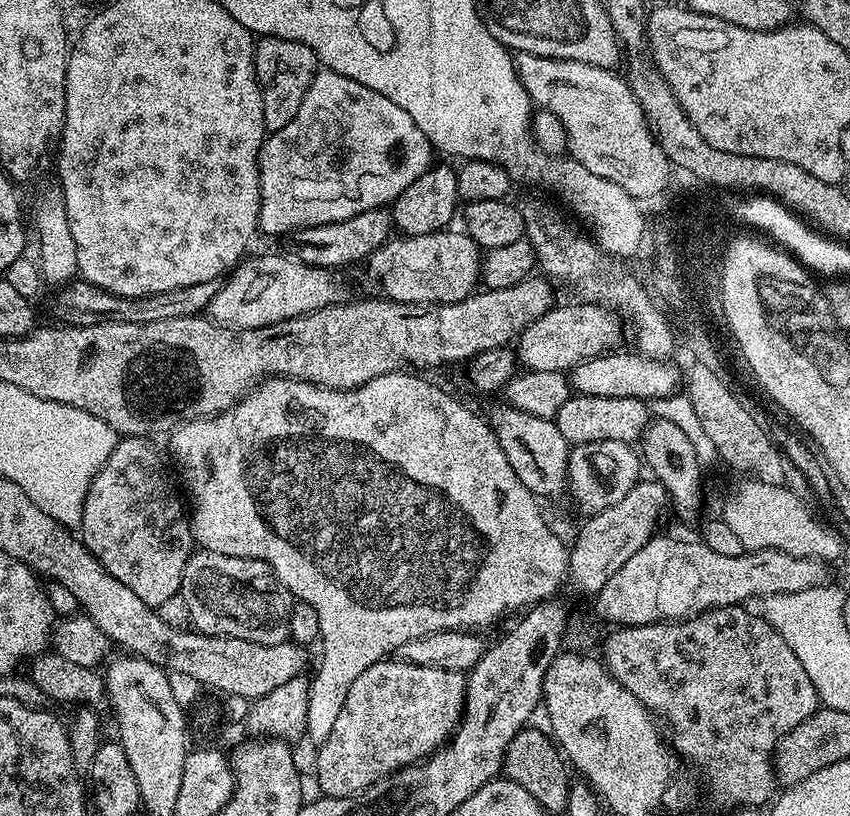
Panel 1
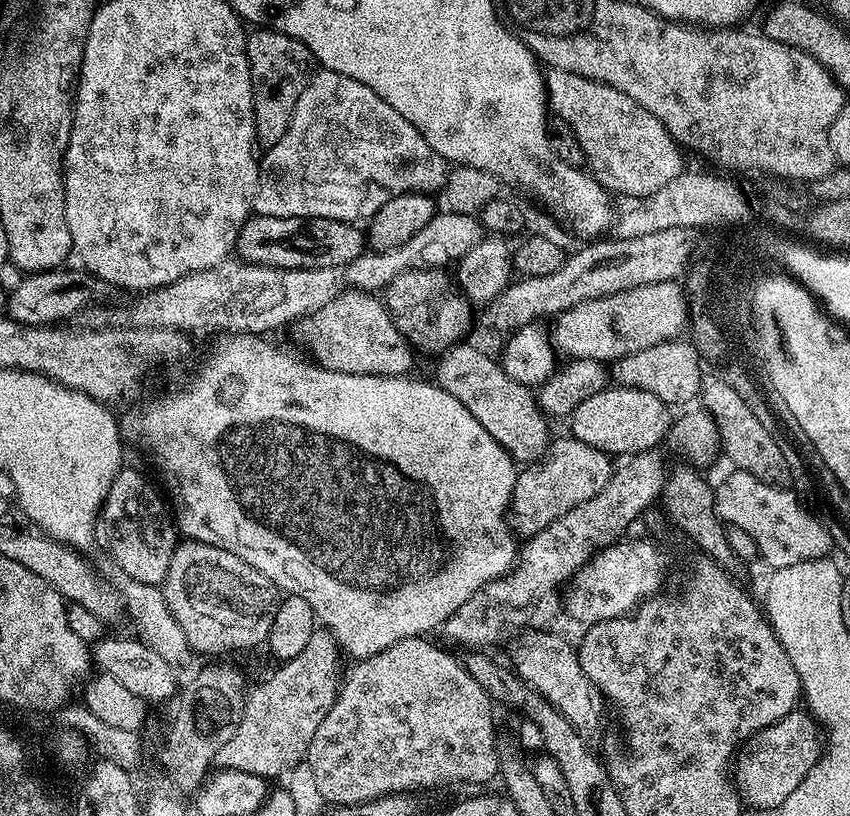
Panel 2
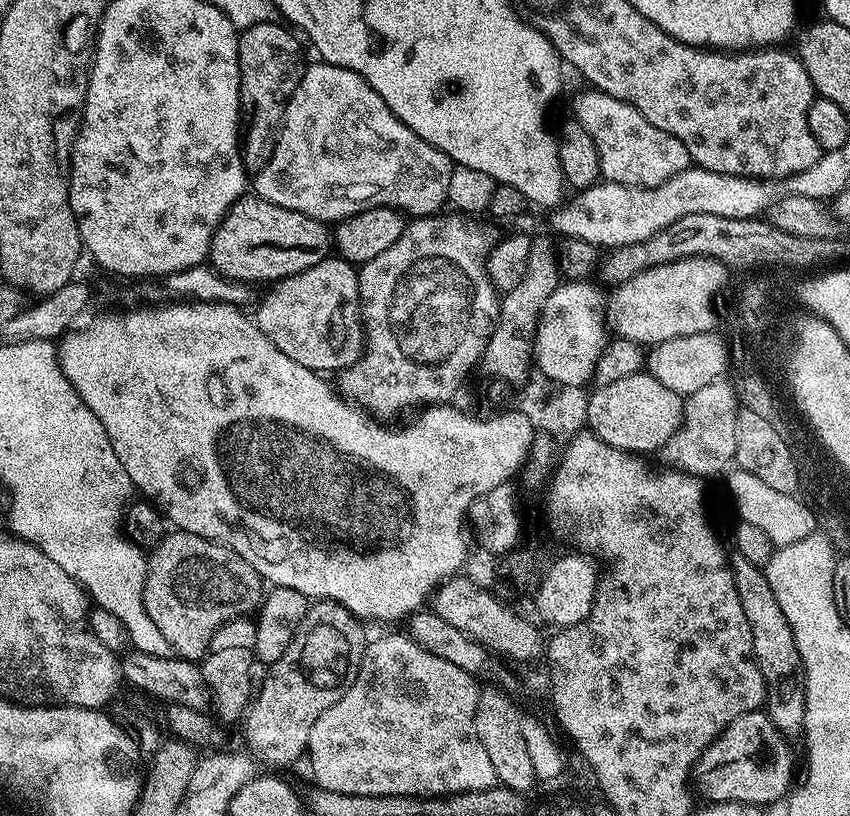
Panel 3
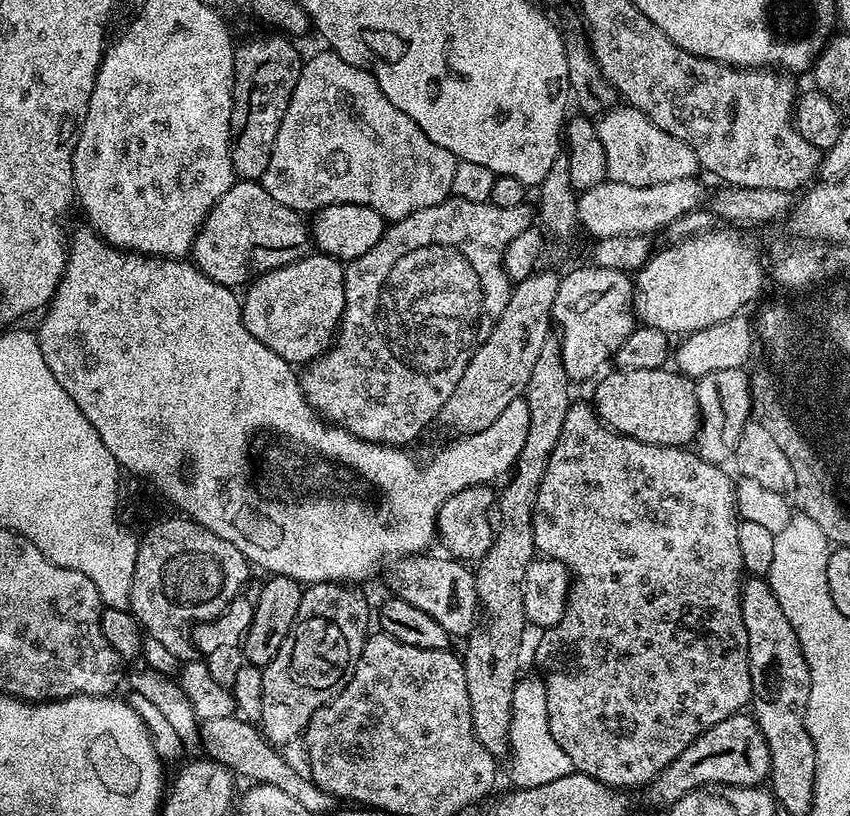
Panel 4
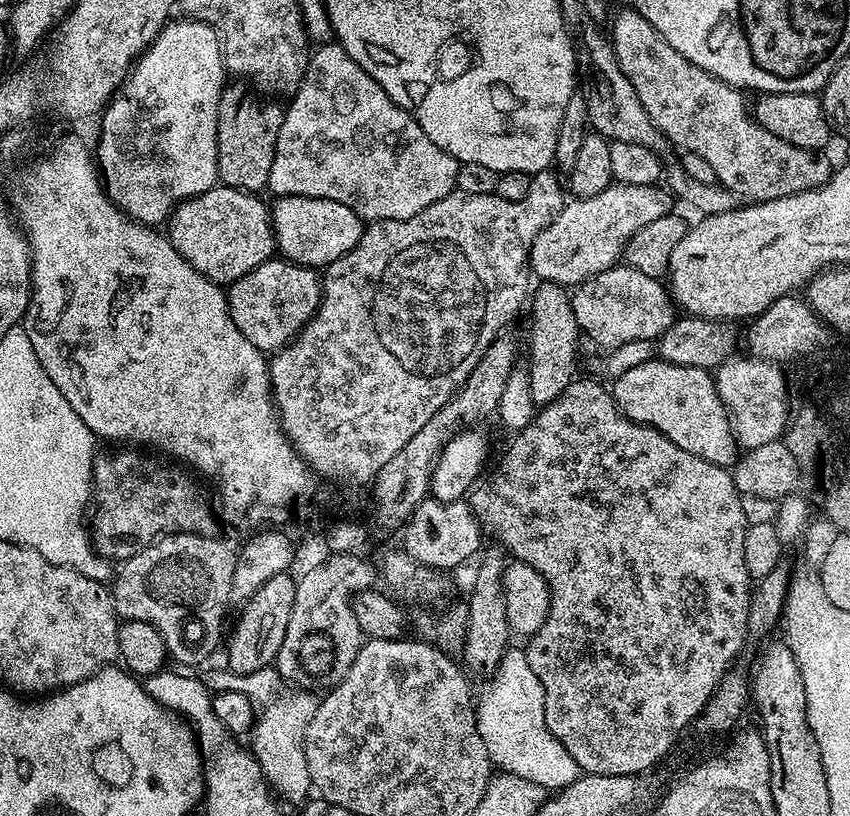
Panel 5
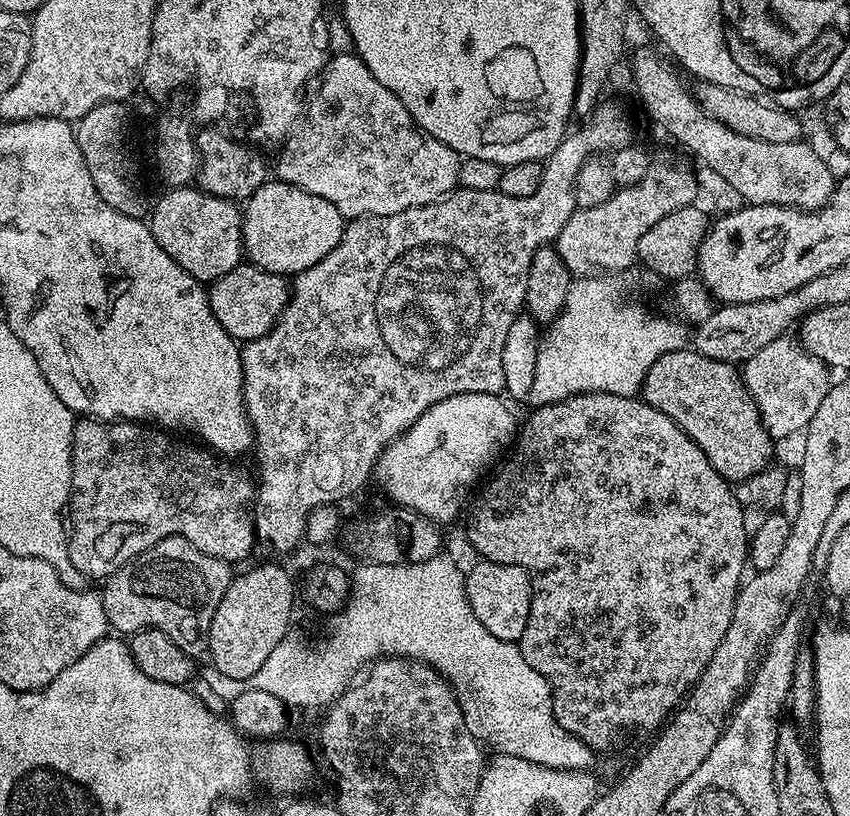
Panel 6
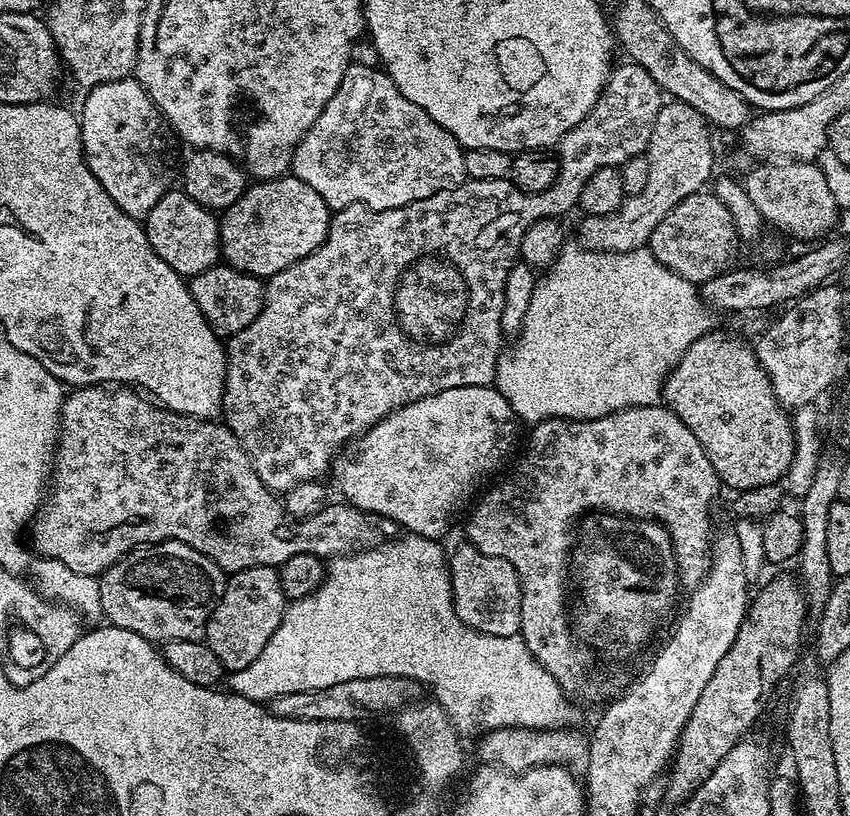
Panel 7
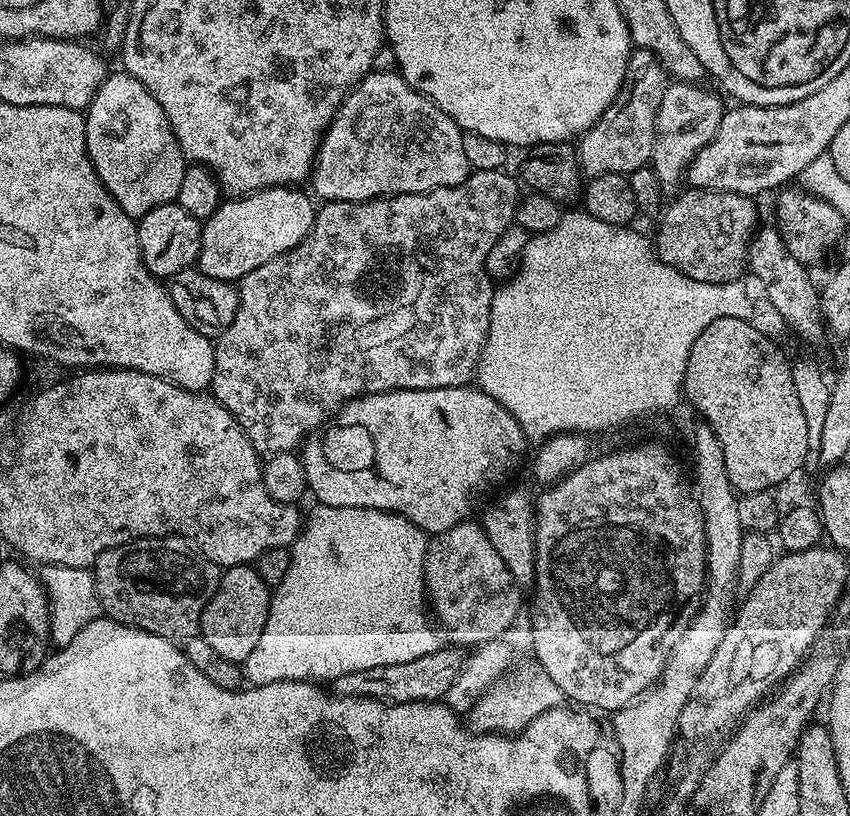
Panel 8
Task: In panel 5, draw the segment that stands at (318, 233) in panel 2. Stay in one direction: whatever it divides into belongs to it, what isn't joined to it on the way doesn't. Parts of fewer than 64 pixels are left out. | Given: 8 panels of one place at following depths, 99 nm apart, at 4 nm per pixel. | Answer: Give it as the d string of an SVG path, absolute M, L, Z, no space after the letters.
M217 186L189 200L182 200L166 224L166 235L174 250L215 284L233 284L242 274L250 274L254 266L273 259L277 251L272 232L272 213L269 205L260 201L255 192Z

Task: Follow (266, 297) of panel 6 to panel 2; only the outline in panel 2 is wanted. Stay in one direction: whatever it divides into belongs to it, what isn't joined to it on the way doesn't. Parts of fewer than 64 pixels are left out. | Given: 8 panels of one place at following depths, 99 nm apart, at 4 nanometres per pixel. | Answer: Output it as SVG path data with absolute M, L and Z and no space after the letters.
M355 290L340 292L326 306L293 323L290 331L293 338L313 356L309 357L322 368L363 376L407 376L413 371L411 369L412 355L414 355L412 345L397 330L396 324L392 321L392 315L384 306L383 299L370 292Z

